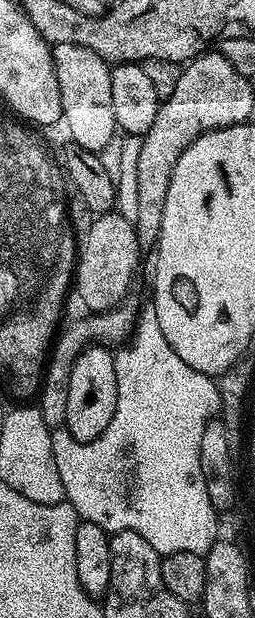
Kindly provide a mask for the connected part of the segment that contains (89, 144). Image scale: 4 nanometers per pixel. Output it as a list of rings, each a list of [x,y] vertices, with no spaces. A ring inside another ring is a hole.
[[[60,44],[53,47],[53,52],[56,80],[60,84],[60,96],[62,97],[64,127],[66,126],[67,132],[70,133],[71,143],[85,150],[99,152],[116,136],[114,113],[112,112],[111,63],[105,62],[100,56],[96,56],[96,52],[92,52],[80,44]]]

